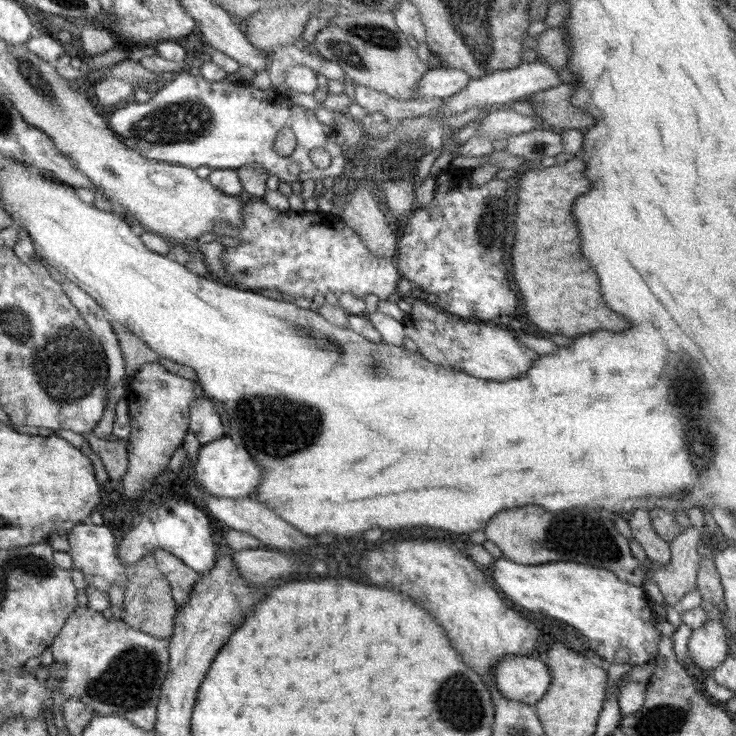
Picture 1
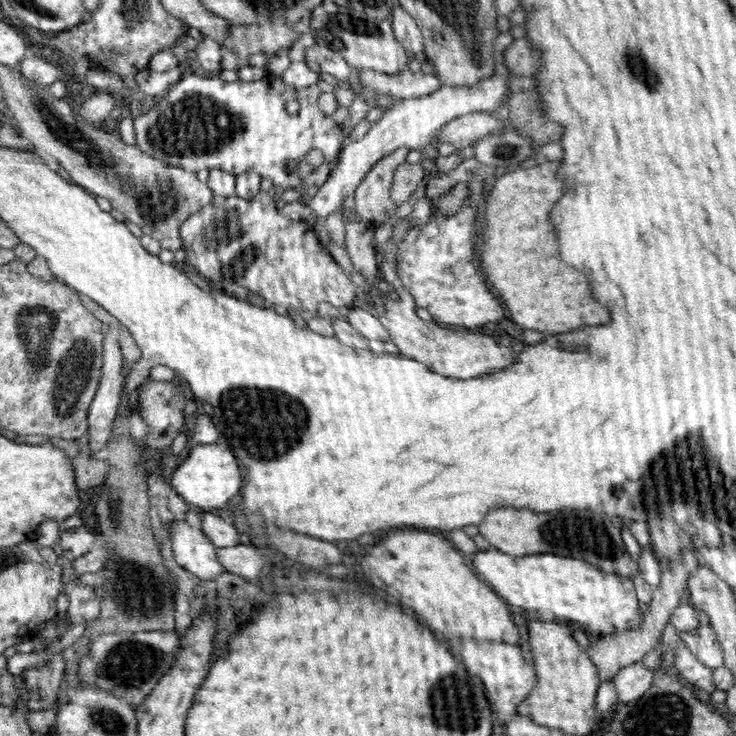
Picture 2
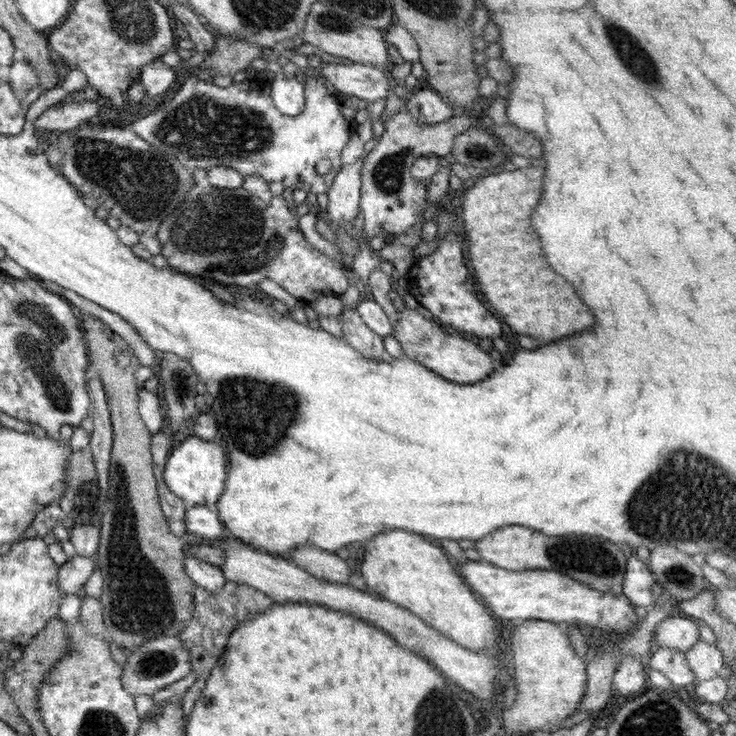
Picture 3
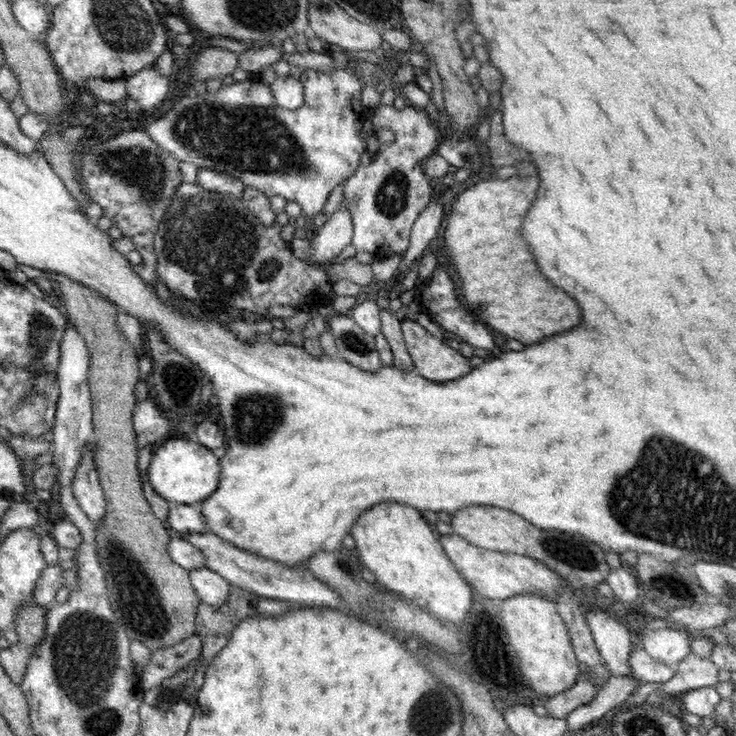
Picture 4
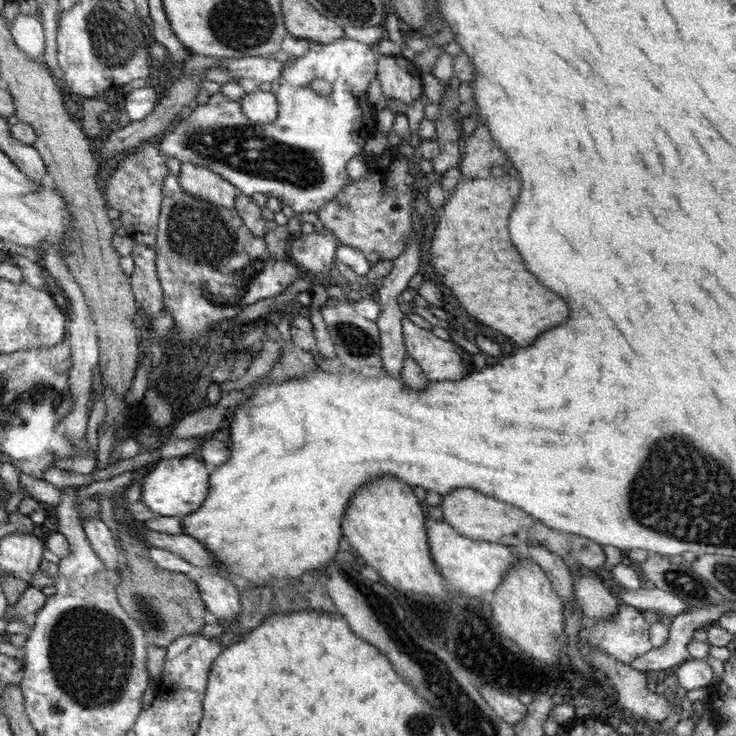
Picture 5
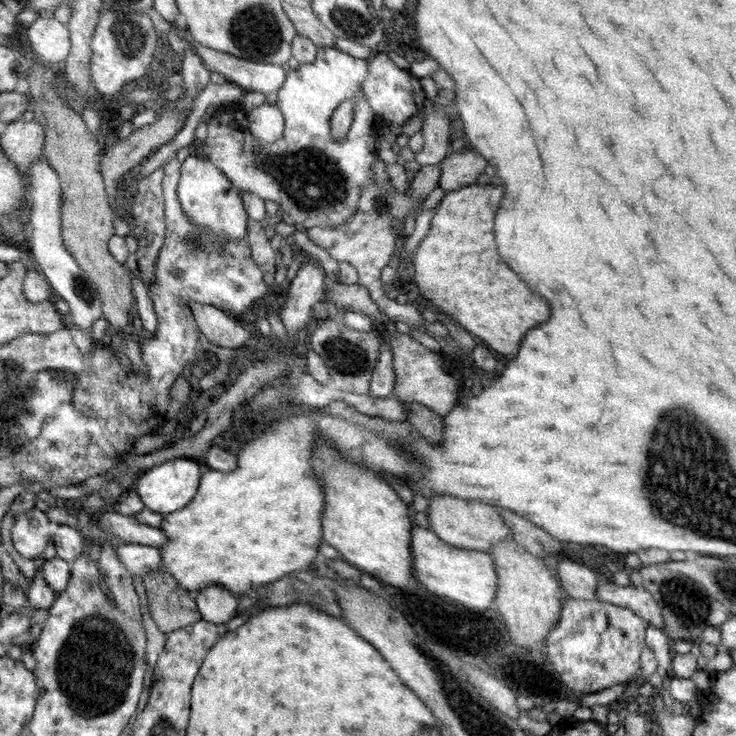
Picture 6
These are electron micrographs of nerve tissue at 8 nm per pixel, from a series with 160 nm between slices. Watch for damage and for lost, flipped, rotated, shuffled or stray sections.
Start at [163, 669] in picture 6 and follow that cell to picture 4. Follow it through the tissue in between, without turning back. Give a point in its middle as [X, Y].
[163, 732]

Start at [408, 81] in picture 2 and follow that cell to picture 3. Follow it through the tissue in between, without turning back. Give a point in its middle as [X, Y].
[369, 83]

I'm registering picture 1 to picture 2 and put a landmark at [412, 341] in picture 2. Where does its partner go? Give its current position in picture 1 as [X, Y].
[422, 337]

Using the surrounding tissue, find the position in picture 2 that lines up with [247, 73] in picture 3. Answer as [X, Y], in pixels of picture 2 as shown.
[245, 70]

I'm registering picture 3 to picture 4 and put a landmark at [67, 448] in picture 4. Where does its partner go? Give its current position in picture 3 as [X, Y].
[84, 449]

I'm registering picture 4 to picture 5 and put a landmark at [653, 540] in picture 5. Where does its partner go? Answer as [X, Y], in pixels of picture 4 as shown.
[644, 545]

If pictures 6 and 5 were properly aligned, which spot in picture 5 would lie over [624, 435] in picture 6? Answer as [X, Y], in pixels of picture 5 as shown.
[627, 442]

